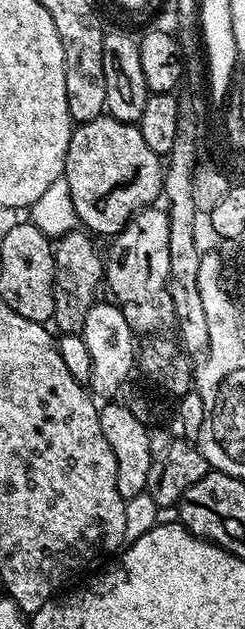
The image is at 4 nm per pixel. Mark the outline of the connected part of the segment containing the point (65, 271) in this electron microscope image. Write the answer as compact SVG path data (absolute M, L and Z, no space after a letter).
M73 230L59 237L55 241L52 253L54 254L54 314L51 323L57 324L64 334L76 334L84 327L86 314L90 314L93 304L97 303L96 291L102 288L102 281L105 279L104 266L105 257L96 249L95 239L82 230Z

